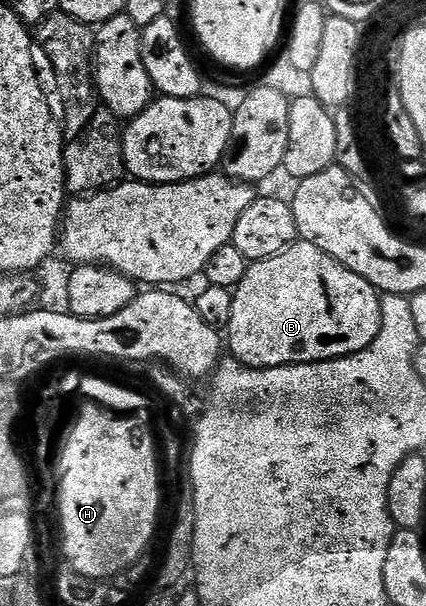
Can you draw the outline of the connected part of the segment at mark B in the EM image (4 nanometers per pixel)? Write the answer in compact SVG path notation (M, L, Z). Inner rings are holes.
M300 239L275 257L248 264L246 275L233 290L233 315L229 315L229 323L225 326L225 341L226 344L227 341L231 344L230 356L250 369L272 369L282 365L311 365L315 361L332 361L338 357L348 357L357 351L365 351L365 347L369 347L369 343L373 343L373 339L377 339L377 335L381 331L382 306L383 299L379 290L369 284L364 277L349 271L349 267L345 267L313 243Z

